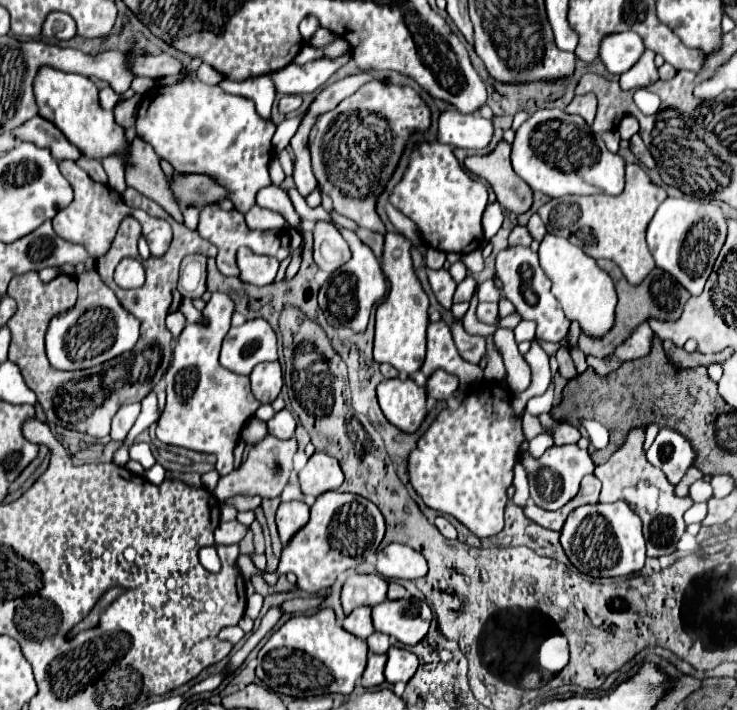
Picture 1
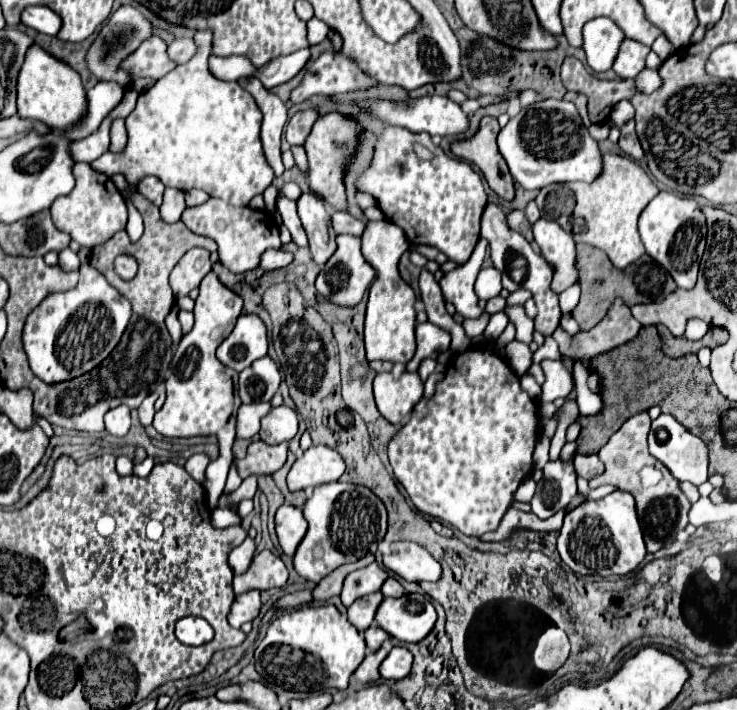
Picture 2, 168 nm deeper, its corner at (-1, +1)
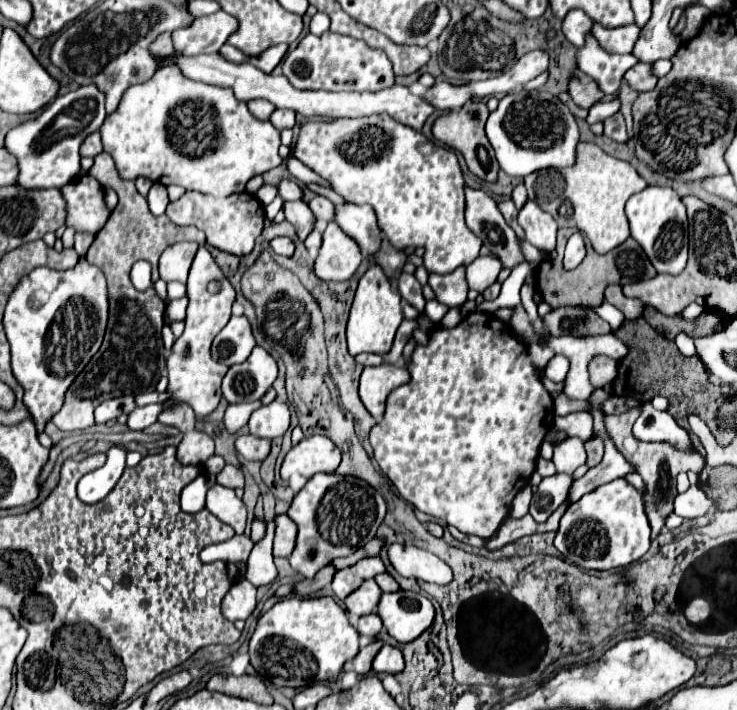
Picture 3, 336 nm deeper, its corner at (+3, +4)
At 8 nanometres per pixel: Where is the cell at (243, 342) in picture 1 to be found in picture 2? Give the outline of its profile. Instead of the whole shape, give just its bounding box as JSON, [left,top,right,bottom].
[218,314,266,372]

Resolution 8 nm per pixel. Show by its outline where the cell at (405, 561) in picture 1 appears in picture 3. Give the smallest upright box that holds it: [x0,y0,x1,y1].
[388,543,452,585]

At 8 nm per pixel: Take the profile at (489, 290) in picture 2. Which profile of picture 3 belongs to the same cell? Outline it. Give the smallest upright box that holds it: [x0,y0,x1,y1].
[466,255,502,293]

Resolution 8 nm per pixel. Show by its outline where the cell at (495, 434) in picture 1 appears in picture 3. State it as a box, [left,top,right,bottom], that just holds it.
[370,311,554,537]

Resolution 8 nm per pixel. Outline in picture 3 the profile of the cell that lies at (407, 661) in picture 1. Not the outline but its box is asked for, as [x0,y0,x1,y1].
[372,645,404,673]

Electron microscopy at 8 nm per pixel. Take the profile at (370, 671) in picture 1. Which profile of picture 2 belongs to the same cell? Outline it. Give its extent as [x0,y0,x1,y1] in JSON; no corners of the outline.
[354,648,390,684]

